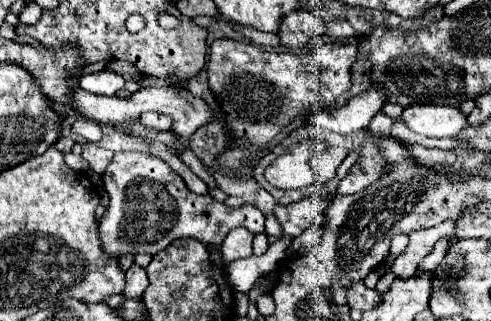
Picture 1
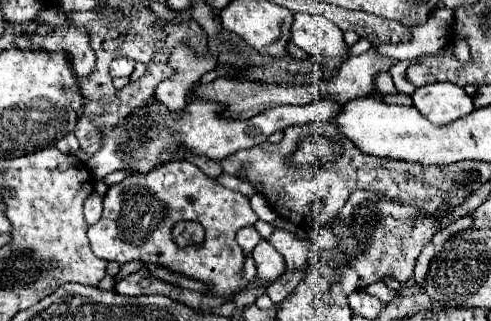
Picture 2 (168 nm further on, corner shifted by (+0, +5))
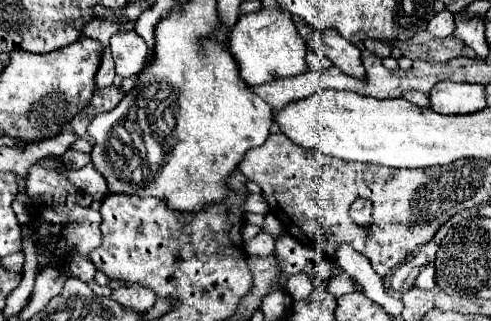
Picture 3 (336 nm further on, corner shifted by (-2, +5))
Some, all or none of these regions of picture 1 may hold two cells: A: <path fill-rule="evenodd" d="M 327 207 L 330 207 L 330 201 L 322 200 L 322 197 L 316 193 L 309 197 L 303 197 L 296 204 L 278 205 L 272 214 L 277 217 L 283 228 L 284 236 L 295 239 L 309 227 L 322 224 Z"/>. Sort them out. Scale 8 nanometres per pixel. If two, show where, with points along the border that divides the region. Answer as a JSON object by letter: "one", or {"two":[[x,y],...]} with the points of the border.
{"A":"one"}

